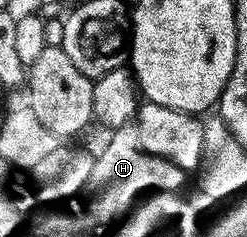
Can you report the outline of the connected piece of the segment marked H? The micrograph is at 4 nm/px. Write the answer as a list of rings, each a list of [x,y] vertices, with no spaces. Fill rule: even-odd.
[[[150,102],[140,103],[139,108],[133,114],[133,118],[129,118],[129,122],[125,122],[125,126],[114,129],[110,133],[111,136],[107,140],[107,145],[104,146],[100,152],[97,152],[95,156],[95,169],[91,175],[91,182],[89,185],[90,191],[95,191],[91,196],[91,212],[95,216],[100,216],[103,220],[111,220],[117,216],[126,217],[131,207],[138,202],[139,199],[144,196],[144,198],[150,197],[156,192],[179,192],[183,190],[183,187],[191,180],[191,175],[198,173],[200,171],[203,162],[203,125],[204,121],[200,119],[198,115],[192,114],[190,112],[182,112],[181,110],[169,110],[165,106],[157,106],[156,104]]]

